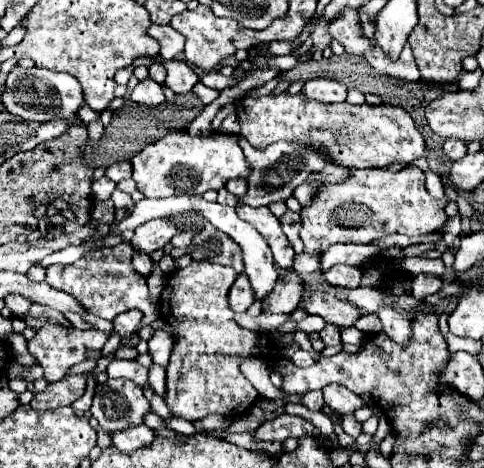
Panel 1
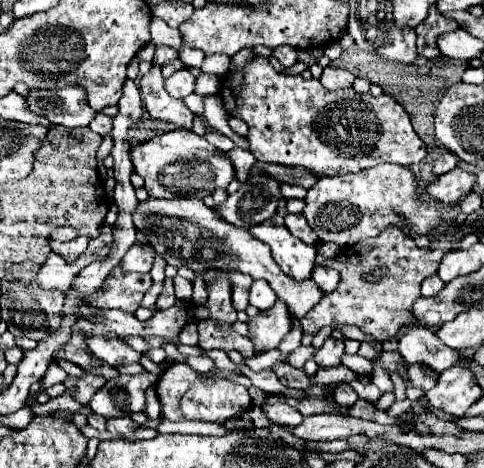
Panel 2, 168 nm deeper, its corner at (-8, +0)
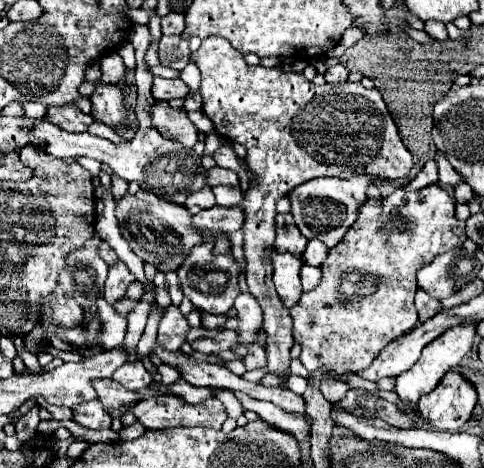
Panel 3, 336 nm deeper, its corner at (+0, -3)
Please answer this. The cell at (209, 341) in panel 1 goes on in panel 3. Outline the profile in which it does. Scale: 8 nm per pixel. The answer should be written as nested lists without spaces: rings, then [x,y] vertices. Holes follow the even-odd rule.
[[[154,395],[152,399],[136,403],[132,413],[148,429],[210,427],[218,431],[228,419],[222,401],[216,397],[200,405],[186,405],[184,399],[176,399],[176,395]]]

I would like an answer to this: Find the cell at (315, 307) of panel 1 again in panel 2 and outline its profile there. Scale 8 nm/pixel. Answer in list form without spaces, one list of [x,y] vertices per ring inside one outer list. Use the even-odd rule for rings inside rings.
[[[148,198],[144,202],[140,202],[134,210],[134,226],[138,232],[144,234],[146,242],[156,250],[156,254],[160,254],[170,266],[174,268],[180,268],[180,266],[186,266],[194,272],[204,272],[204,270],[210,270],[210,268],[224,268],[228,266],[230,270],[236,270],[236,272],[242,272],[242,274],[250,274],[252,278],[264,278],[270,288],[276,292],[276,296],[288,304],[290,312],[300,318],[304,316],[310,308],[312,308],[312,280],[292,280],[290,276],[284,276],[284,272],[280,272],[278,264],[272,260],[272,254],[270,254],[270,248],[260,242],[258,238],[254,238],[246,228],[236,228],[228,222],[224,222],[214,210],[206,208],[202,200],[196,200],[196,198],[170,198],[170,200],[162,200],[162,198]]]

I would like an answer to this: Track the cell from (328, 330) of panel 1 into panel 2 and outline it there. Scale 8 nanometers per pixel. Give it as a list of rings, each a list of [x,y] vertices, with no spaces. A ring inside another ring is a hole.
[[[330,336],[330,338],[326,340],[326,344],[316,352],[314,360],[316,360],[316,364],[318,364],[320,368],[332,368],[332,366],[340,366],[340,364],[342,364],[342,362],[340,362],[342,354],[344,354],[344,344],[342,344],[342,340]]]

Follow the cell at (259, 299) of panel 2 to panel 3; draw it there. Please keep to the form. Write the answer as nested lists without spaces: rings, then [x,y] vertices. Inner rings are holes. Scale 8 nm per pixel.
[[[240,293],[236,297],[236,309],[238,309],[238,333],[240,333],[240,347],[236,349],[236,355],[244,359],[246,345],[256,341],[256,333],[262,327],[262,311],[256,299],[248,293]]]

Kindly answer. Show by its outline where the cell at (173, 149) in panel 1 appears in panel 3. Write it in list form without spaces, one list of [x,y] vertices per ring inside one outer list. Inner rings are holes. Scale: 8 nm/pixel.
[[[134,25],[134,29],[132,29],[128,37],[128,40],[135,46],[137,62],[134,73],[136,73],[136,89],[138,89],[136,115],[138,115],[140,129],[134,135],[134,139],[130,139],[126,143],[120,143],[120,145],[114,145],[108,139],[90,135],[86,131],[84,133],[68,133],[68,131],[60,129],[60,127],[52,125],[46,119],[38,119],[36,121],[34,135],[46,145],[46,153],[50,153],[50,155],[54,155],[58,159],[70,159],[70,157],[90,157],[90,159],[96,159],[96,161],[112,167],[112,171],[118,177],[126,179],[128,183],[136,181],[144,191],[152,191],[154,195],[160,195],[164,199],[170,199],[170,201],[176,201],[176,203],[184,203],[188,195],[192,195],[192,193],[196,193],[196,191],[206,187],[206,183],[204,183],[206,169],[202,167],[200,157],[192,153],[192,149],[188,149],[182,143],[176,143],[172,139],[164,139],[156,131],[156,127],[152,127],[148,111],[144,111],[146,109],[144,105],[148,101],[152,101],[150,85],[152,85],[154,77],[152,77],[152,73],[150,73],[150,69],[148,69],[148,65],[146,65],[144,60],[151,38],[150,31],[146,25]]]

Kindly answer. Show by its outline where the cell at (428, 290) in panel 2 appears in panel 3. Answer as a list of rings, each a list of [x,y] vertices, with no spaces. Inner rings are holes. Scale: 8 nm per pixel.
[[[418,291],[416,293],[416,309],[418,309],[420,321],[428,321],[432,315],[436,315],[440,311],[440,301],[432,299],[426,291]]]

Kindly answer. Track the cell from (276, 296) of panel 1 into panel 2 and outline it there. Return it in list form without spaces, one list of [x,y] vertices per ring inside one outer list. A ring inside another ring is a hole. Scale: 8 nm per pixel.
[[[276,300],[276,304],[270,310],[260,312],[258,316],[248,320],[248,332],[254,342],[254,354],[260,356],[262,352],[274,350],[282,338],[290,332],[288,324],[288,306],[282,300]]]

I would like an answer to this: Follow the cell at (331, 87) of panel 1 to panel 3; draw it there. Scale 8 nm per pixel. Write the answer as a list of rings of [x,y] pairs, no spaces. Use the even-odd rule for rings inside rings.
[[[334,65],[334,67],[326,69],[324,79],[326,79],[328,83],[340,83],[340,81],[346,81],[346,79],[348,79],[348,71],[346,71],[342,65]]]

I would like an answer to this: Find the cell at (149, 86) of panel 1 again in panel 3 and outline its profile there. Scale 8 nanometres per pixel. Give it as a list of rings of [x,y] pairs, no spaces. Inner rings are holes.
[[[154,101],[150,105],[150,119],[152,125],[172,141],[180,141],[186,147],[194,147],[198,141],[198,129],[184,109],[174,109],[166,101]]]

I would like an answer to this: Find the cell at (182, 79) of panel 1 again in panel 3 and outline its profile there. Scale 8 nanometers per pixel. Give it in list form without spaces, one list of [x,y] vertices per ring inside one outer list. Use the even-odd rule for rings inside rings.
[[[154,77],[154,83],[152,83],[152,97],[162,99],[162,101],[170,101],[170,99],[176,99],[176,97],[186,97],[188,91],[190,89],[180,79]]]

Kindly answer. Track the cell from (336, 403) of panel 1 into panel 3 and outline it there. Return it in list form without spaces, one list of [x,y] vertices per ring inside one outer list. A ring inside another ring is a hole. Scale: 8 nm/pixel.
[[[326,377],[326,379],[322,381],[320,391],[322,391],[322,395],[324,395],[330,403],[338,403],[340,399],[344,399],[344,395],[346,395],[346,391],[348,391],[348,385],[346,385],[346,383],[340,383],[340,381],[334,379],[334,377]]]

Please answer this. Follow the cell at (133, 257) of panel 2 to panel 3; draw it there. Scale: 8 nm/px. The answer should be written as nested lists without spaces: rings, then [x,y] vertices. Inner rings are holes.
[[[116,261],[114,265],[110,265],[108,279],[106,279],[106,285],[104,285],[104,297],[108,299],[108,303],[118,301],[132,281],[136,281],[136,277],[126,267],[124,261]]]

